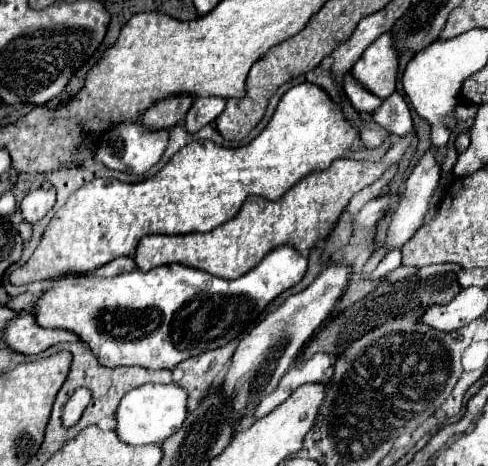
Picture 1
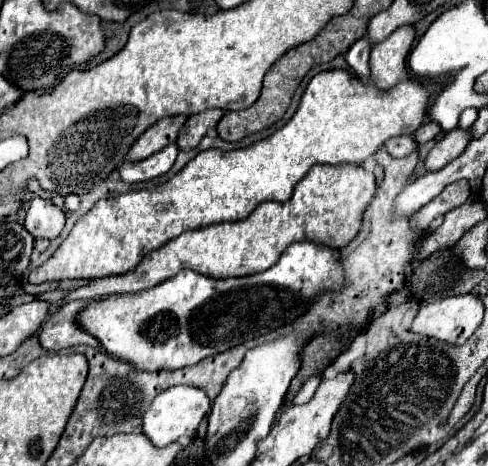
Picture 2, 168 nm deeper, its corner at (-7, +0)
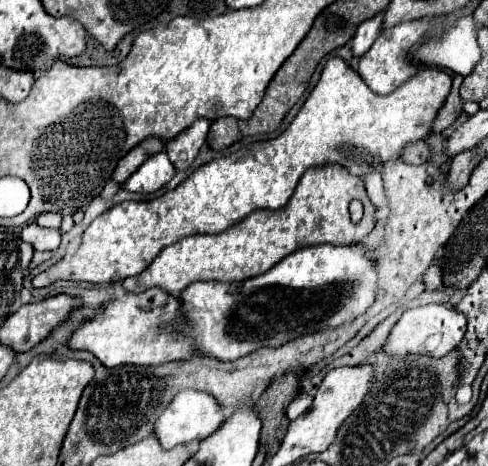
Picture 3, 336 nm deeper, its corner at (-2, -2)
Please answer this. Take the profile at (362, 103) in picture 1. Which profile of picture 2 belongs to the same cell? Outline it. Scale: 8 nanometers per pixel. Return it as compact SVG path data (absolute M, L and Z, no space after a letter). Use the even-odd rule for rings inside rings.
M361 37L345 55L349 67L355 71L355 75L361 81L371 81L369 79L369 53L371 53L371 43L367 41L367 37Z

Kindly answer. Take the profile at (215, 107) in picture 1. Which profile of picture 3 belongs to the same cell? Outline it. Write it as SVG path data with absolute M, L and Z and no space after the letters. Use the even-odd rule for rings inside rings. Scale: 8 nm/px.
M196 119L192 127L188 127L186 131L182 131L180 135L166 143L166 153L176 169L188 169L192 165L200 147L206 141L208 129L210 129L208 119Z

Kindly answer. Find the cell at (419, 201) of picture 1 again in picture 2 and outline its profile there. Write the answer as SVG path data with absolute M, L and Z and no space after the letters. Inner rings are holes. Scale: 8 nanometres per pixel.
M453 129L427 155L427 169L429 171L443 169L447 163L457 159L465 151L469 141L471 141L471 131L469 129Z

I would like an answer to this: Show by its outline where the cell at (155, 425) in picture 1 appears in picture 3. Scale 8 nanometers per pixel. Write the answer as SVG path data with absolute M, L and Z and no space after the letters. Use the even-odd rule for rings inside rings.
M186 389L186 391L180 391L178 395L174 395L174 399L168 403L168 407L160 413L160 417L154 423L154 435L162 449L172 449L172 447L184 445L192 439L200 441L202 437L212 435L222 425L222 419L224 419L222 407L216 405L216 401L212 399L210 393Z

